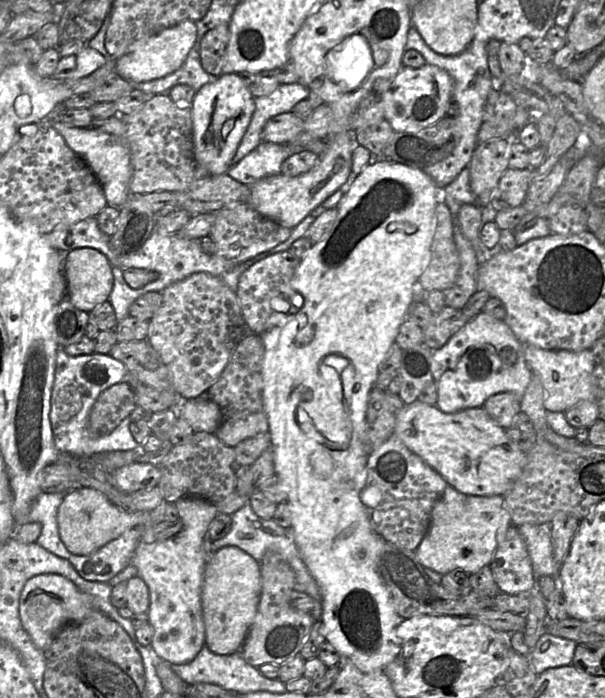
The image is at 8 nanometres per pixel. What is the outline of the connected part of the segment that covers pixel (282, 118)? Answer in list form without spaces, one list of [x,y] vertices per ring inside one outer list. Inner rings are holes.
[[[292,111],[269,119],[262,131],[262,141],[287,144],[304,131],[304,119]]]

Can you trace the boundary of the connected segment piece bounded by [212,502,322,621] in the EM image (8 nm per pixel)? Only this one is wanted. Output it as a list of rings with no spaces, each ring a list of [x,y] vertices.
[[[248,502],[242,508],[233,513],[231,518],[232,525],[228,534],[219,540],[212,541],[214,551],[217,551],[225,546],[235,546],[245,551],[259,563],[268,552],[278,553],[291,566],[295,573],[294,590],[306,593],[316,600],[311,614],[315,621],[321,621],[321,589],[302,560],[295,543],[292,527],[284,528],[275,523],[273,519],[264,520],[258,517]]]

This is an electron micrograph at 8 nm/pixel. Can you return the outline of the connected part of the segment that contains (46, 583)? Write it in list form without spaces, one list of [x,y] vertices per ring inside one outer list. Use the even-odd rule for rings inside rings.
[[[41,574],[29,579],[20,596],[19,613],[24,629],[34,645],[44,651],[67,624],[83,620],[95,610],[91,597],[70,580],[58,574]]]

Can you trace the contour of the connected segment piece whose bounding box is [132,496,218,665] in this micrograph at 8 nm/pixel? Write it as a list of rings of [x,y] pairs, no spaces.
[[[183,497],[175,505],[183,525],[182,530],[176,536],[166,540],[146,543],[141,539],[132,559],[132,564],[138,570],[138,577],[143,579],[149,589],[148,623],[154,630],[150,647],[160,659],[171,665],[186,664],[193,661],[205,645],[202,585],[206,562],[202,556],[202,543],[207,538],[210,524],[218,515],[215,504],[200,497]]]

